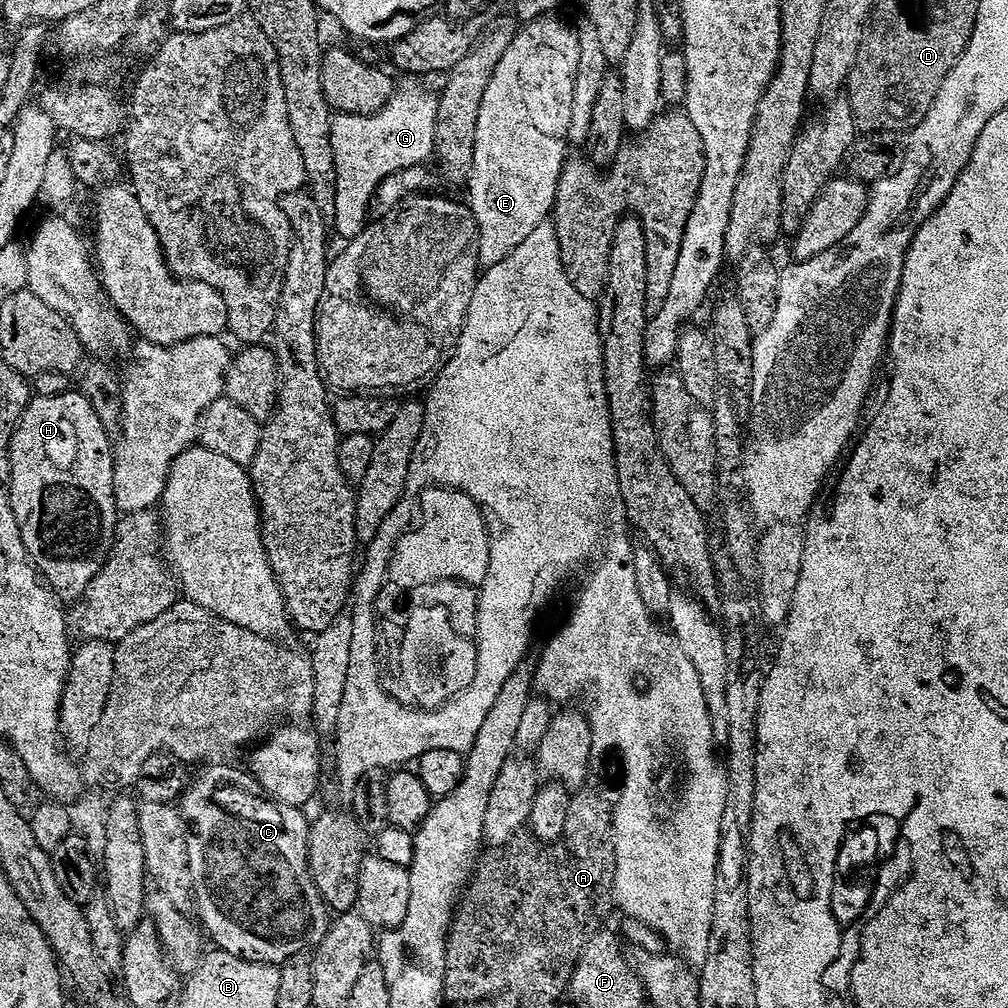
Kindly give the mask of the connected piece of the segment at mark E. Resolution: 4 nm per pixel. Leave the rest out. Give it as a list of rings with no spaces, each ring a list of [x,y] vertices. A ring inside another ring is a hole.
[[[551,14],[525,23],[512,41],[504,57],[498,62],[488,83],[486,98],[482,98],[482,110],[478,120],[476,149],[472,163],[472,175],[466,191],[472,195],[472,216],[478,229],[478,248],[484,266],[502,262],[524,243],[529,234],[553,215],[556,207],[556,187],[569,159],[568,135],[574,129],[571,107],[574,103],[575,76],[578,74],[581,33],[575,32],[559,15]]]

